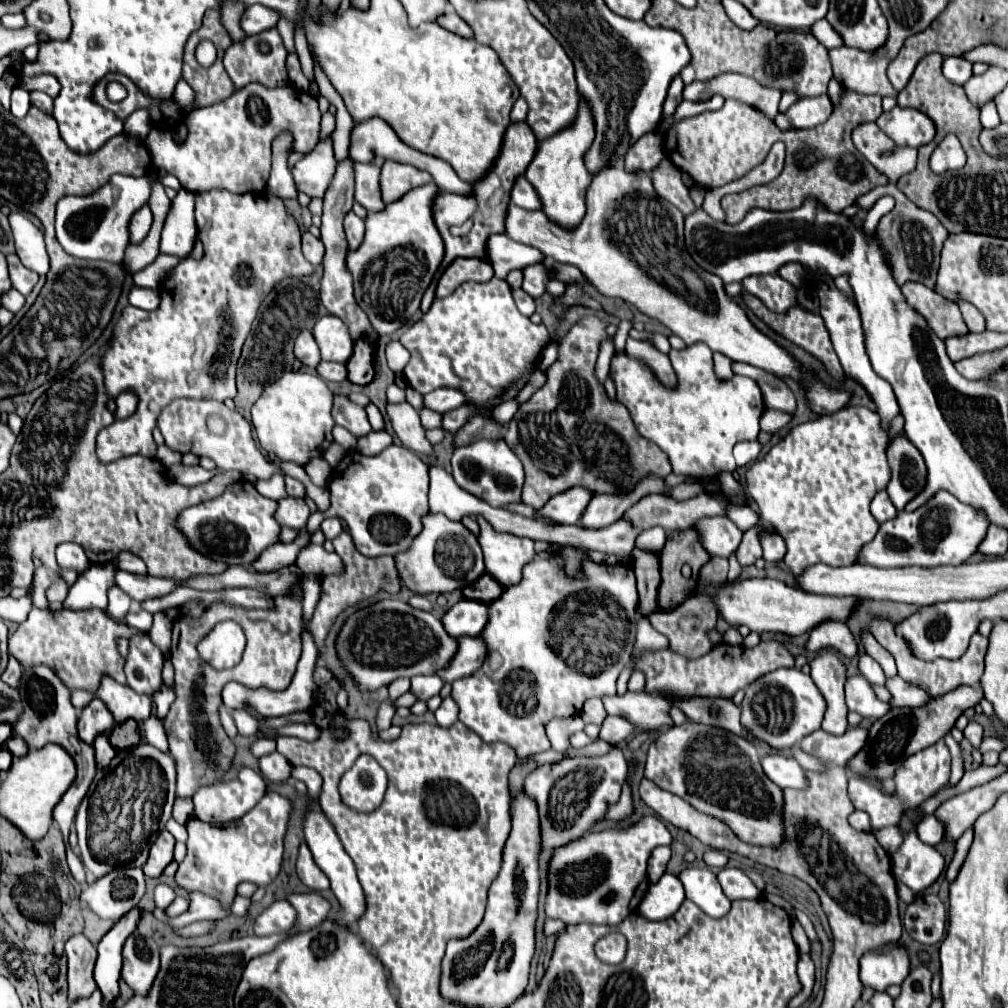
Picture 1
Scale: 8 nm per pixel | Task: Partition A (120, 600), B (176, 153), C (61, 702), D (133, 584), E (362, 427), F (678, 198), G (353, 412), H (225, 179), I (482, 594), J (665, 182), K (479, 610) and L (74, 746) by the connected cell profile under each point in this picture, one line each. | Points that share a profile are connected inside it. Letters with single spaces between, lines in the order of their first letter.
A
B H
C L
D
E G
F J
I
K

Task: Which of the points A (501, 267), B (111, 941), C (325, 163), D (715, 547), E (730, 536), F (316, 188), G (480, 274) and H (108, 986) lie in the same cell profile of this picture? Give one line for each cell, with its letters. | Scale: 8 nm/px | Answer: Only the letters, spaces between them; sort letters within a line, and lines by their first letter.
A
B H
C F
D E
G

